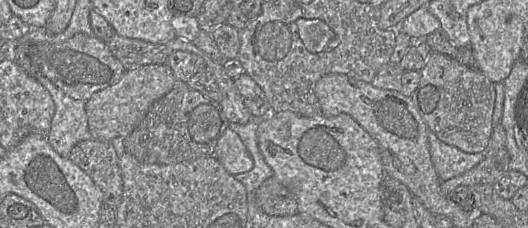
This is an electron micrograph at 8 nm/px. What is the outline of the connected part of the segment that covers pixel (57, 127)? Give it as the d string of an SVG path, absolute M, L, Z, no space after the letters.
M42 75L35 78L51 95L54 115L46 139L63 158L80 141L92 139L89 132L85 102L74 100Z

